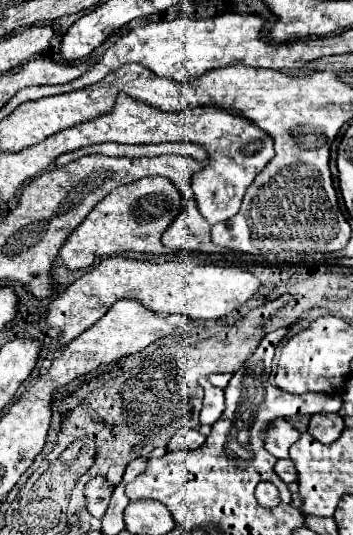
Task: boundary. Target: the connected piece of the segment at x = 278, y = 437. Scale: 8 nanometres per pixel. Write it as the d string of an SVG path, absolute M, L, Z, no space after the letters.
M279 418L270 426L264 447L276 458L289 458L289 449L299 437L298 430L285 419Z

